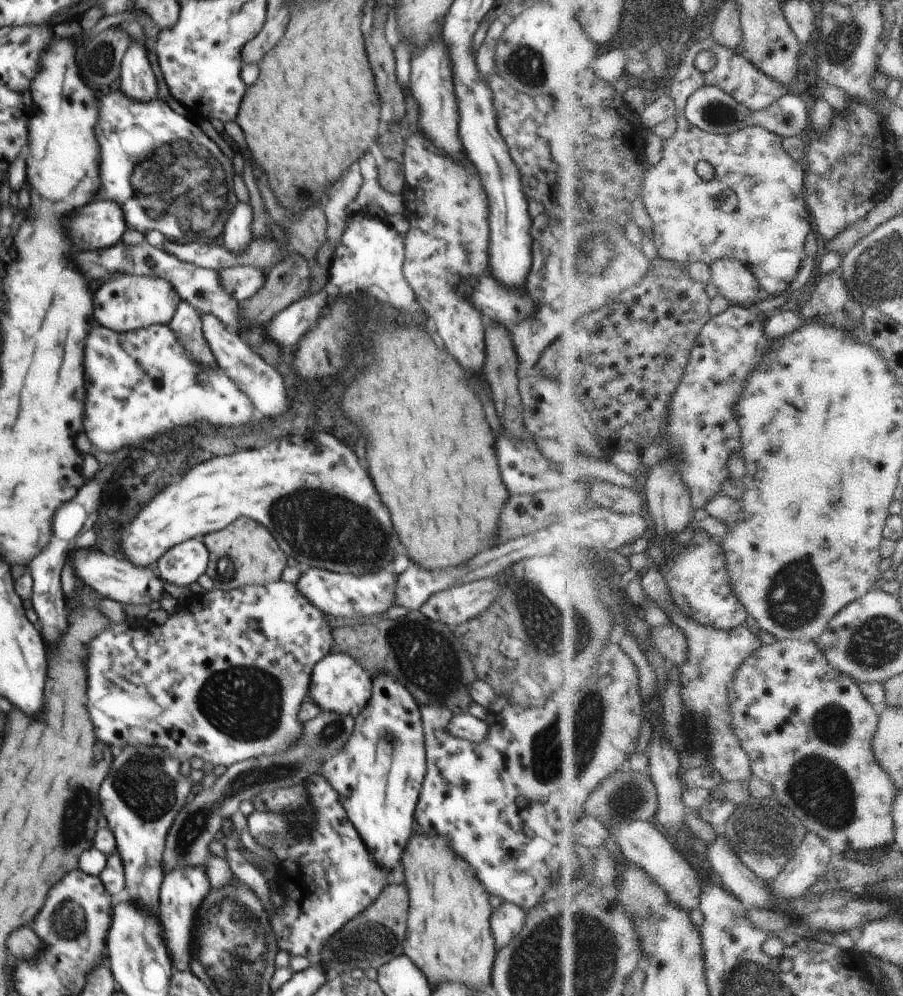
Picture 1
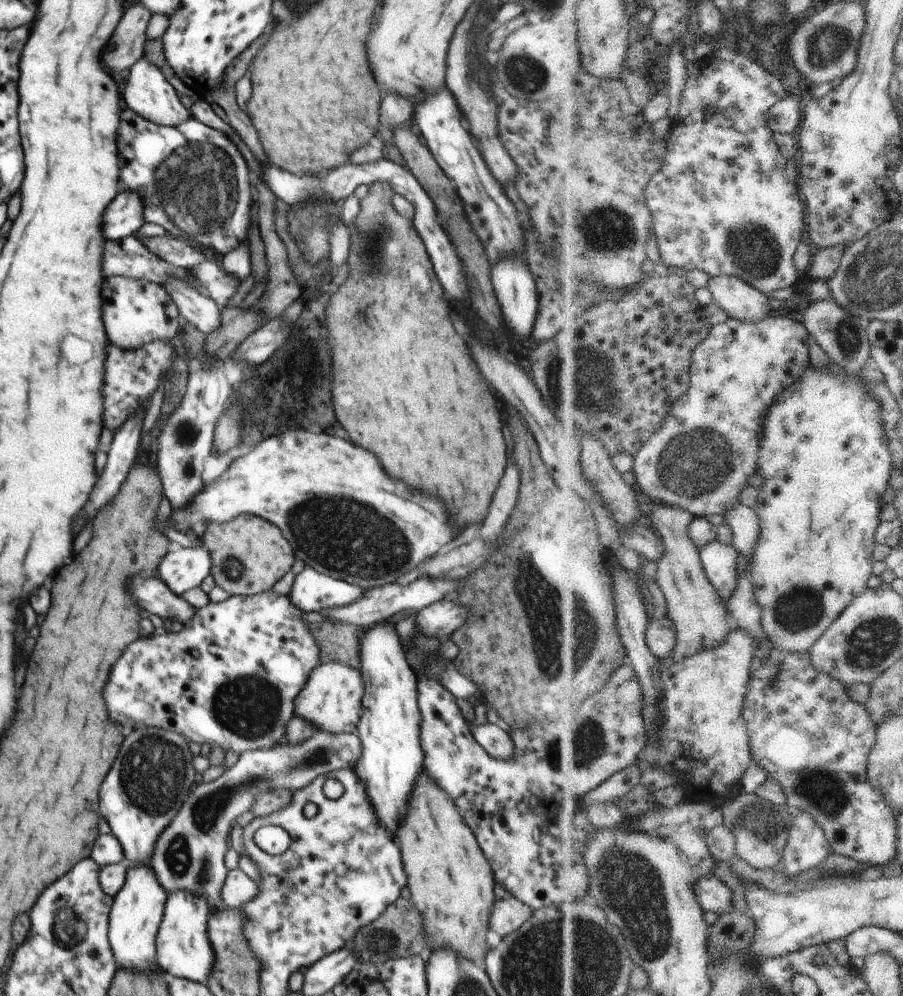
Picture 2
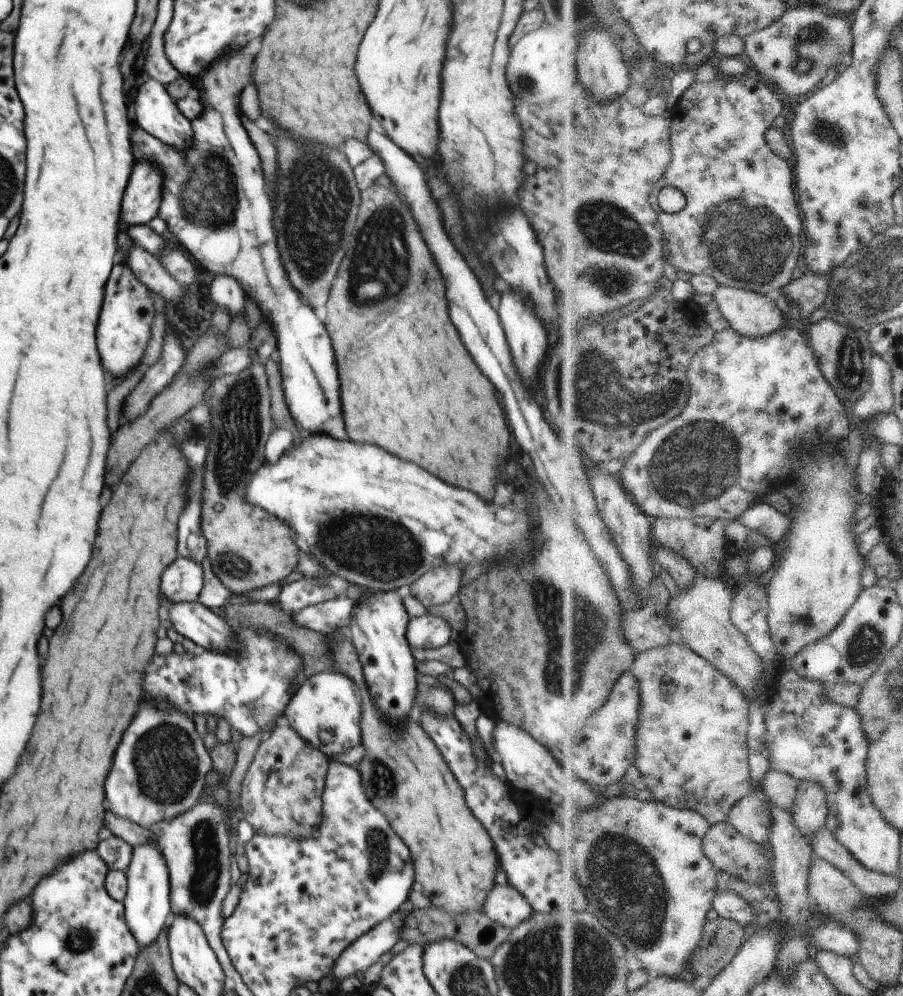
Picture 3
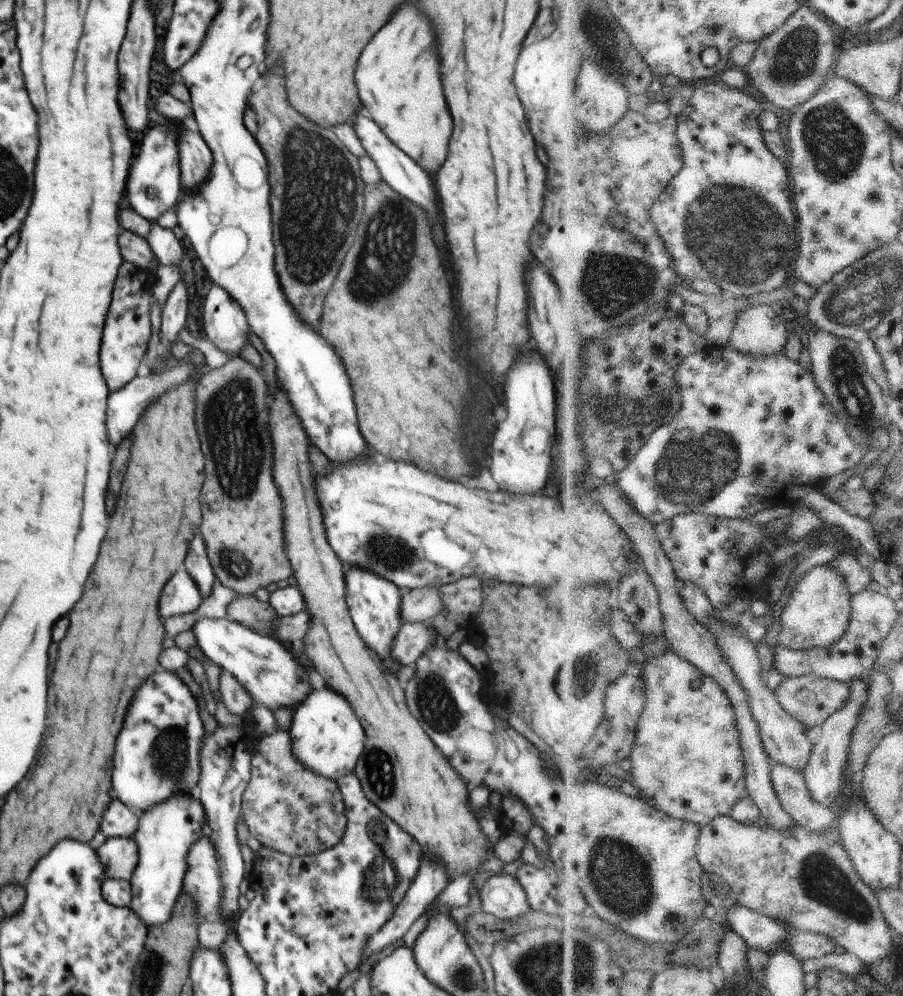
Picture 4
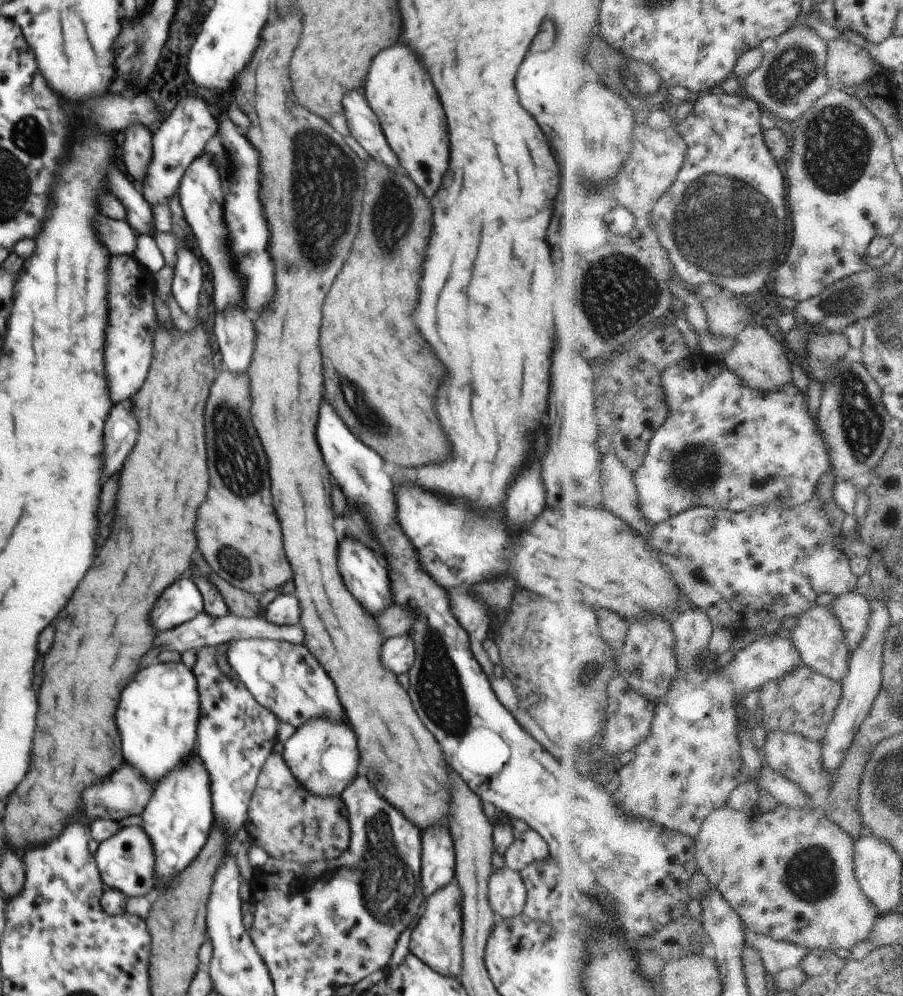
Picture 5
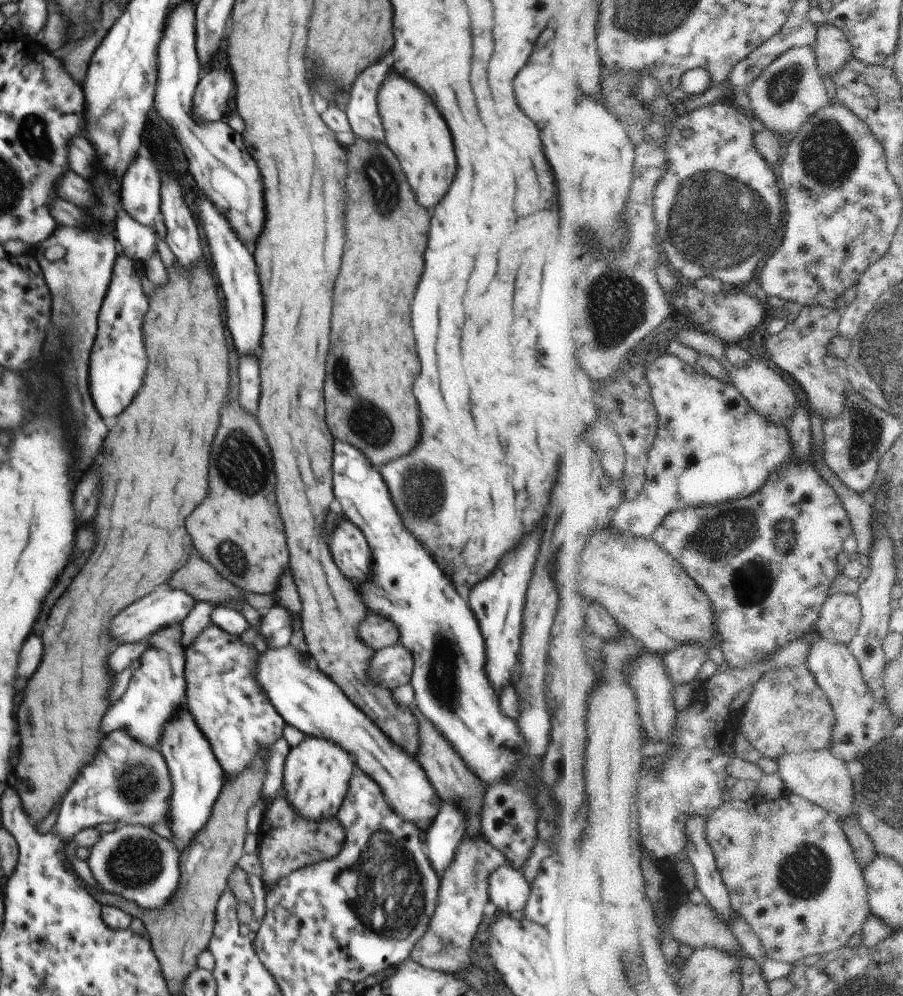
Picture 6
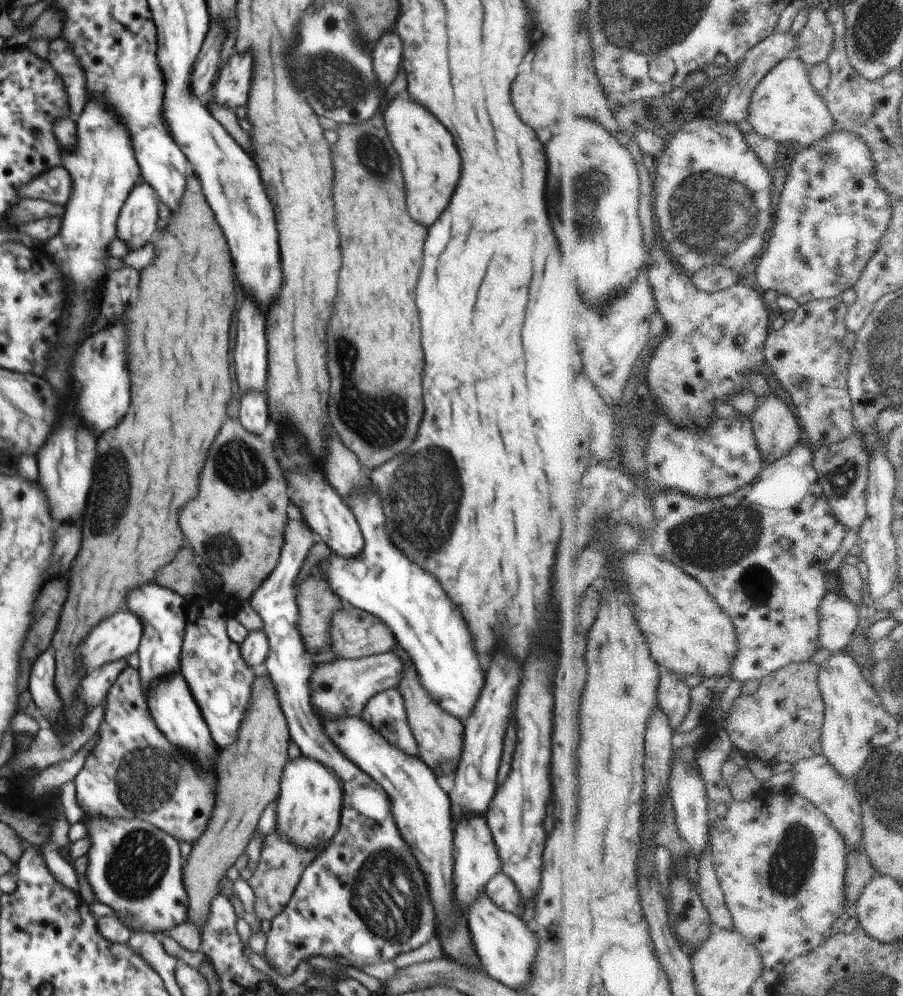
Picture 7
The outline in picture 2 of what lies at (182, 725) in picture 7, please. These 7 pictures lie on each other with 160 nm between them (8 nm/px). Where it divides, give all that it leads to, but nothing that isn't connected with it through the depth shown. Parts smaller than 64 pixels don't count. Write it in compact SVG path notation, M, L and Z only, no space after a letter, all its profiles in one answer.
M126 864L126 882L113 897L113 906L109 915L108 942L112 948L114 962L118 968L126 968L130 972L146 972L154 976L166 975L158 962L156 938L168 893L158 884L156 874L146 864L142 866Z

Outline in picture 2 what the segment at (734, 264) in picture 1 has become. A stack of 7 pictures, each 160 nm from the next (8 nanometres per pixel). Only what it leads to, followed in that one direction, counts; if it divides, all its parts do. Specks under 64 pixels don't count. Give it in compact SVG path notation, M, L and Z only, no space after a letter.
M740 276L713 277L708 288L731 318L762 322L772 314L769 296Z

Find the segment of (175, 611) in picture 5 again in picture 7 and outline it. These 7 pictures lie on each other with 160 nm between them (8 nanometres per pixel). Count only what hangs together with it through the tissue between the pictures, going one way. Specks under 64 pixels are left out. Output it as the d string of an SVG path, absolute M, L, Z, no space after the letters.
M132 611L118 612L101 622L80 644L80 658L92 671L134 654L143 635L142 621Z

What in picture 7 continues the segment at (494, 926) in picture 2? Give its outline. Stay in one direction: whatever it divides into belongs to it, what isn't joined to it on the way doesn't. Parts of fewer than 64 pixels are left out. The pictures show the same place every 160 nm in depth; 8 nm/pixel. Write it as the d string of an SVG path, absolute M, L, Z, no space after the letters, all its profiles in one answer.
M501 870L486 884L484 892L490 900L502 910L516 916L522 913L521 894L513 880L510 880Z

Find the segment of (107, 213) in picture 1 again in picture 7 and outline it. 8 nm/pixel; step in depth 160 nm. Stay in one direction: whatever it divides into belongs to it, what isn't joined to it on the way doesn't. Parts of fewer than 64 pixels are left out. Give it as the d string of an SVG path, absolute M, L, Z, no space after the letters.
M252 52L232 56L230 62L222 68L212 88L214 100L218 104L226 104L232 108L246 106L248 92L252 86L252 68L254 68Z

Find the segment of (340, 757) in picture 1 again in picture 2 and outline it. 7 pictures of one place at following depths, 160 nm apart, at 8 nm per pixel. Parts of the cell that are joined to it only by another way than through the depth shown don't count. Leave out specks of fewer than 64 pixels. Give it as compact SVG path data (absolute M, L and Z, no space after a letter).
M381 621L362 634L359 669L365 678L363 710L356 728L362 740L362 758L356 772L364 780L366 796L386 830L394 830L408 808L414 782L422 770L425 753L420 746L422 712L418 707L416 674L406 662L396 625Z

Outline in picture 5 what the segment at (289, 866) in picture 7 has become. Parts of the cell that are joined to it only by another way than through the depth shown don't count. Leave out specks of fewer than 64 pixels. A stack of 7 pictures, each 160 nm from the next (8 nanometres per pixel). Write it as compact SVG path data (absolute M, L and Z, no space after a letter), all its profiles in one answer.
M276 752L270 753L263 764L247 810L247 820L244 826L250 842L265 850L270 857L303 865L337 859L348 848L351 833L347 808L341 797L319 797L310 794L294 778L283 756Z

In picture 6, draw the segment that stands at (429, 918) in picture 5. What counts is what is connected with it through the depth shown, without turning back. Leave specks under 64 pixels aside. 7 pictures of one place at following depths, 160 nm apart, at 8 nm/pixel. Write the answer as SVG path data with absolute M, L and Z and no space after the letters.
M464 834L463 839L458 843L457 851L450 866L444 871L444 875L439 879L439 892L437 893L437 903L430 924L427 926L424 940L420 939L412 949L411 959L420 963L423 967L440 971L443 973L459 974L470 962L469 954L474 950L476 938L482 934L480 923L484 912L484 906L489 901L488 887L489 876L502 865L506 864L505 856L494 848L486 839L476 835L470 836Z

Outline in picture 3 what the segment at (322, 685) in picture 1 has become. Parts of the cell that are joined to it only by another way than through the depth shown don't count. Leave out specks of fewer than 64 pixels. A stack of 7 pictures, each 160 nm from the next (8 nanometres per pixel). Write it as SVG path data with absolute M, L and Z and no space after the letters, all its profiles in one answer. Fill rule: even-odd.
M326 670L300 682L300 686L289 700L284 712L290 726L314 748L326 750L329 760L339 757L338 752L360 744L360 700L350 677L332 674ZM326 710L326 712L324 712ZM332 710L332 712L330 712ZM338 750L338 752L336 752Z

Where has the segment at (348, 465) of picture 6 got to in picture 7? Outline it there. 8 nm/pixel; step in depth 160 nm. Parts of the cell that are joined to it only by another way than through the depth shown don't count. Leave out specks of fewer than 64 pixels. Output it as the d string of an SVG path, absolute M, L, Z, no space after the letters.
M372 484L366 489L354 490L348 498L348 506L364 534L366 546L362 556L354 560L332 556L320 564L320 572L338 598L380 618L416 664L420 682L432 698L452 716L466 718L482 690L484 672L460 610L448 600L436 578L412 564L386 538L386 517L377 489Z

